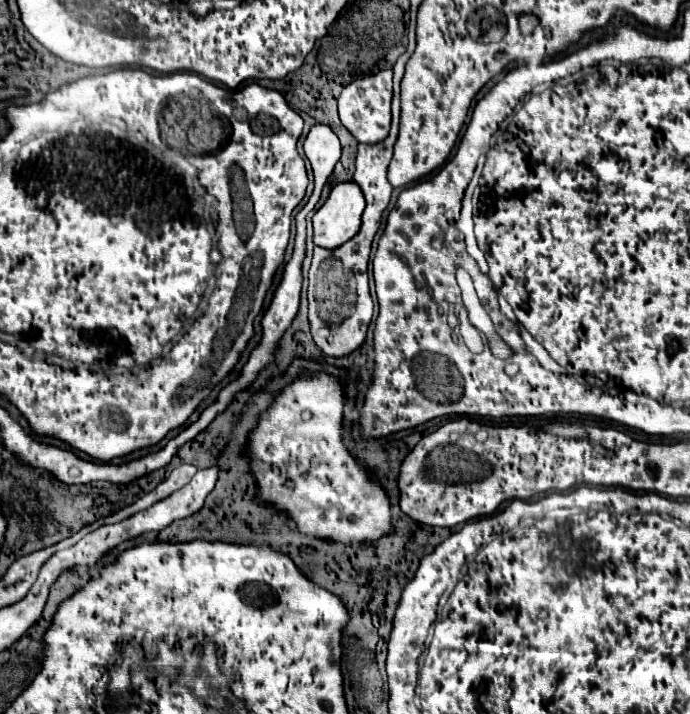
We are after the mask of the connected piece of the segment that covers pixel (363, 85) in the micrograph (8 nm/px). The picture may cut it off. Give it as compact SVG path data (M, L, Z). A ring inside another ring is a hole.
M384 69L376 75L362 77L346 85L338 97L338 111L342 125L360 143L380 143L390 129L390 101L392 101L392 71Z

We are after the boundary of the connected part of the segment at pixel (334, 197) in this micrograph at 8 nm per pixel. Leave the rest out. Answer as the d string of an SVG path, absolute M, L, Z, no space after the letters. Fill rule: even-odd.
M340 181L332 187L324 205L314 213L314 243L334 249L352 239L360 229L364 195L354 181Z

